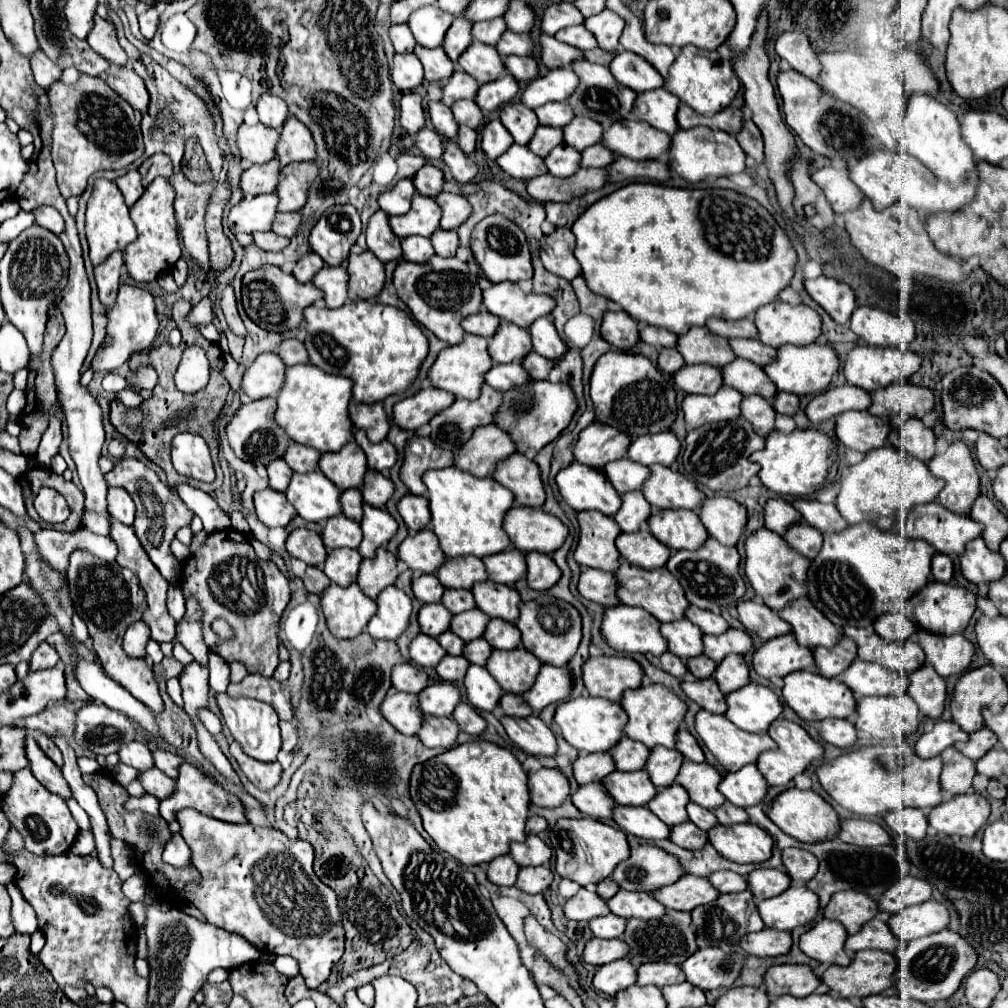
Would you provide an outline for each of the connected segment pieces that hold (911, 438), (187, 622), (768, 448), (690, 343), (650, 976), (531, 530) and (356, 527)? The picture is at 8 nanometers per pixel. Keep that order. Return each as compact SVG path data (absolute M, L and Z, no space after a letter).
M908 418L900 426L900 448L922 462L928 462L934 456L934 440L934 432L918 418Z
M188 598L186 600L186 614L184 614L184 618L178 622L176 640L178 640L200 664L206 664L206 662L208 662L208 646L204 644L204 638L202 638L202 614L204 614L204 610L196 604L196 598Z
M798 428L788 436L774 430L766 438L764 450L754 452L750 456L752 462L760 464L758 478L768 490L776 494L792 494L792 496L814 494L828 478L828 470L836 458L838 458L836 444L826 434L818 430L798 430Z
M702 326L690 328L686 334L680 334L676 350L684 356L686 364L704 362L704 364L722 368L724 364L736 358L726 338L714 336L708 328L702 328Z
M650 962L650 964L642 964L638 968L638 986L666 986L666 984L680 984L684 982L684 974L676 964L668 964L668 962Z
M512 506L504 516L504 530L520 552L550 554L558 550L568 536L568 528L552 514L540 508Z
M340 514L334 516L332 520L326 520L326 526L322 530L322 540L326 550L358 548L358 544L362 542L362 530L358 522L352 522L344 514Z

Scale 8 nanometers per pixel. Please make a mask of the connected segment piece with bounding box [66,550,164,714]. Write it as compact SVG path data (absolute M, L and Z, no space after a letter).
M84 550L72 552L66 578L68 578L68 586L70 586L70 596L74 600L74 608L88 626L90 638L94 642L92 648L98 654L98 662L102 664L104 672L112 680L122 684L134 698L144 702L152 712L160 714L164 710L164 702L158 694L158 684L154 680L150 666L140 658L128 658L122 650L124 630L132 622L140 620L140 616L146 608L144 592L138 584L138 578L130 570L118 566L116 562L114 564L102 562L100 558L92 556L90 552L84 552Z

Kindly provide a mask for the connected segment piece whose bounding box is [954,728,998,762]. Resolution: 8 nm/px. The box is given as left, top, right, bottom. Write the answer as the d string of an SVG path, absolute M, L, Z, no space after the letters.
M982 728L982 730L976 730L974 734L970 734L970 740L968 742L956 742L956 750L962 752L964 756L968 756L970 760L980 760L992 746L996 746L998 740L996 740L996 734L988 728Z

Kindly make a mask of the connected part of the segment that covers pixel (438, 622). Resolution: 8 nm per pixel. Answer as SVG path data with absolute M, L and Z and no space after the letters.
M422 604L420 612L418 612L420 632L436 638L448 630L450 618L452 618L452 614L442 604Z

